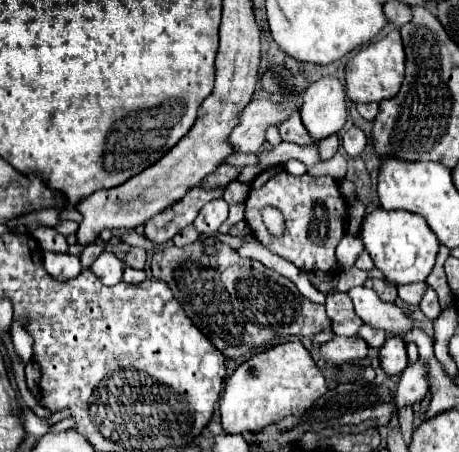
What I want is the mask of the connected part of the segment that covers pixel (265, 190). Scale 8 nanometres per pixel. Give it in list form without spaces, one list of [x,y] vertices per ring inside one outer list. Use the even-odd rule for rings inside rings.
[[[271,170],[261,172],[253,184],[251,194],[245,202],[245,220],[253,232],[253,236],[271,252],[283,256],[285,260],[293,262],[303,272],[325,272],[325,274],[339,274],[341,266],[335,258],[335,248],[345,234],[345,220],[347,220],[347,204],[341,196],[337,182],[331,176],[291,176],[283,170],[283,174],[273,174]],[[265,206],[273,206],[283,212],[285,216],[285,234],[275,238],[269,234],[261,220],[261,210]]]

